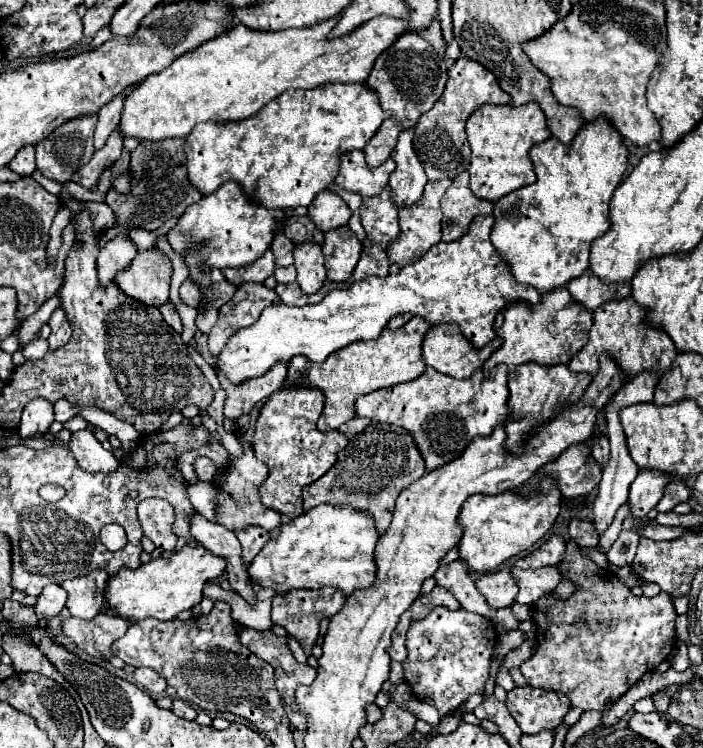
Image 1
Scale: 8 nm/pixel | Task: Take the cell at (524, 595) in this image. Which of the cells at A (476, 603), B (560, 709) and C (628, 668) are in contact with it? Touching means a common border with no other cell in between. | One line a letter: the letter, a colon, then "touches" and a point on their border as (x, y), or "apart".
A: apart
B: apart
C: touches (542, 596)

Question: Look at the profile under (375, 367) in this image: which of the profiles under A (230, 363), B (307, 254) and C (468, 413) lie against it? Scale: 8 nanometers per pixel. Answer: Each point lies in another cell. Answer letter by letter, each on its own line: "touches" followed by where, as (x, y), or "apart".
A: touches (335, 351)
B: apart
C: touches (386, 387)

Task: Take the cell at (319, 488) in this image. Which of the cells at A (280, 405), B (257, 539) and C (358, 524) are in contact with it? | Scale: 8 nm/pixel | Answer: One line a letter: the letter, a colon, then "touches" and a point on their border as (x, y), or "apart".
A: touches (321, 476)
B: apart
C: touches (348, 506)

